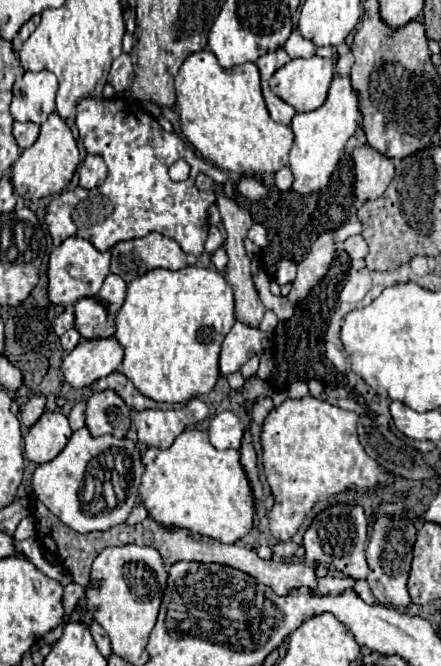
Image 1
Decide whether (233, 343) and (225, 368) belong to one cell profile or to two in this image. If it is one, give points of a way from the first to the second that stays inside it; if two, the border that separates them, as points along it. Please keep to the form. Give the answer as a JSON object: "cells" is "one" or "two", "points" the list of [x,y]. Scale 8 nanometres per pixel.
{"cells":"one","points":[[235,357]]}

